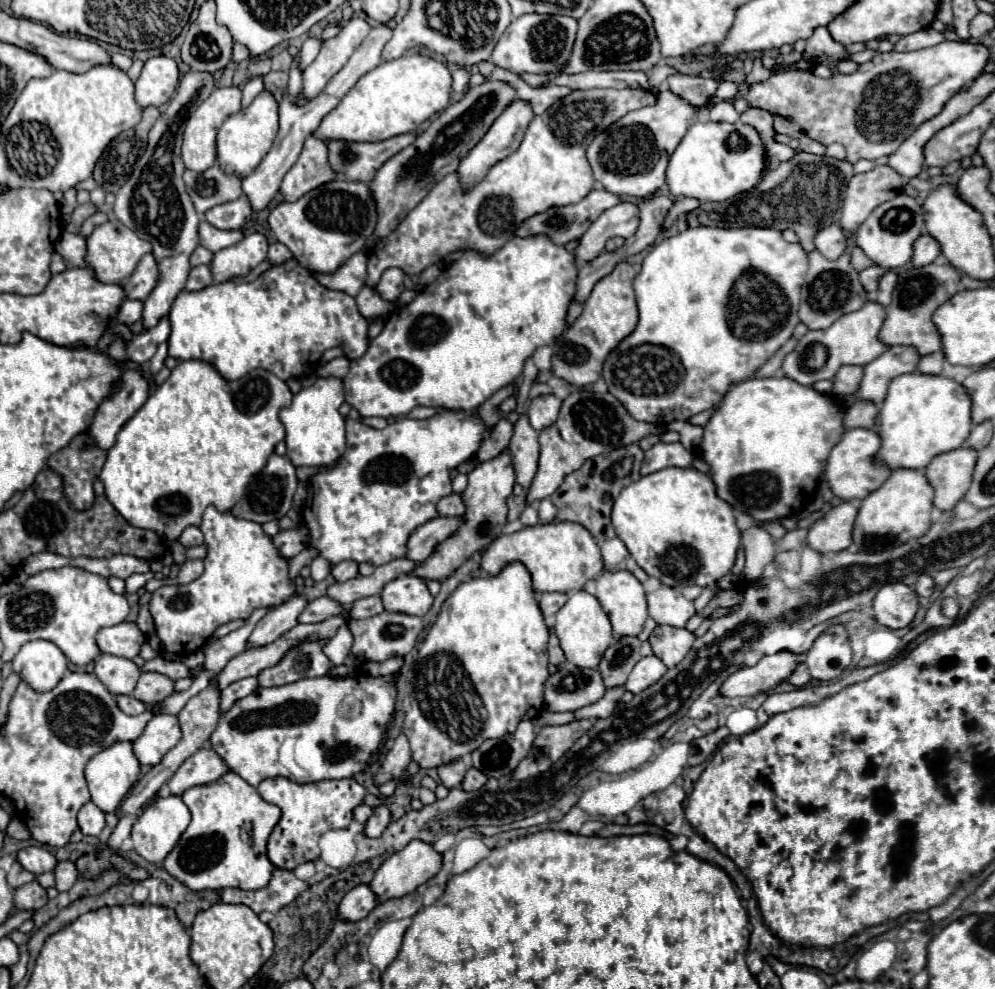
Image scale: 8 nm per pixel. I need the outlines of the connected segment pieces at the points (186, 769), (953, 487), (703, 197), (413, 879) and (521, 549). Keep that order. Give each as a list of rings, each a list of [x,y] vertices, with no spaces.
[[[205,746],[201,748],[201,752],[195,752],[181,764],[181,768],[169,780],[167,788],[171,790],[171,794],[181,796],[185,790],[199,784],[209,784],[227,772],[231,772],[231,768],[221,760],[221,756],[217,756],[211,746]]]
[[[957,448],[945,454],[937,454],[925,468],[925,476],[935,490],[933,506],[939,510],[953,510],[953,506],[965,496],[971,484],[971,474],[977,462],[973,448]]]
[[[693,122],[667,166],[667,184],[673,196],[691,196],[701,202],[727,200],[755,188],[767,170],[767,152],[759,132],[743,122]]]
[[[411,840],[401,852],[395,852],[379,866],[379,870],[375,872],[375,878],[371,882],[371,888],[381,902],[389,900],[389,898],[399,898],[399,896],[411,894],[417,890],[417,886],[431,880],[441,870],[441,864],[443,864],[443,856],[431,844],[425,844],[423,840]]]
[[[549,522],[521,528],[513,534],[501,534],[485,552],[481,552],[481,568],[487,574],[499,574],[513,560],[527,566],[535,592],[569,592],[581,590],[589,580],[603,572],[603,558],[593,536],[575,522]]]

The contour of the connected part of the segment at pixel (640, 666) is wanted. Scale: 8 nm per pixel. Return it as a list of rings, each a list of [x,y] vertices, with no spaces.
[[[647,656],[647,658],[639,660],[637,666],[633,668],[633,672],[629,674],[629,678],[625,682],[625,690],[639,694],[639,692],[651,688],[655,682],[659,682],[659,678],[665,672],[667,672],[667,666],[657,656]]]

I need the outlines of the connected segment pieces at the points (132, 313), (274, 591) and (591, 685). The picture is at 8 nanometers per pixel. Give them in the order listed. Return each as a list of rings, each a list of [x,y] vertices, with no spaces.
[[[125,300],[119,308],[117,318],[113,320],[113,324],[135,324],[137,320],[141,320],[141,312],[143,312],[143,302],[141,300]]]
[[[209,506],[203,514],[201,532],[205,536],[205,548],[207,548],[207,556],[203,558],[205,572],[189,584],[161,586],[151,596],[151,616],[155,620],[157,634],[163,642],[165,652],[171,654],[181,656],[191,654],[209,640],[209,636],[215,632],[217,626],[227,624],[231,620],[247,620],[255,608],[279,606],[297,592],[295,582],[289,578],[289,560],[279,554],[271,536],[263,532],[261,524],[235,518],[231,512],[219,512],[217,508]]]
[[[571,664],[561,666],[545,684],[545,706],[551,712],[577,710],[599,702],[605,696],[605,684],[601,672],[583,668],[583,672]]]

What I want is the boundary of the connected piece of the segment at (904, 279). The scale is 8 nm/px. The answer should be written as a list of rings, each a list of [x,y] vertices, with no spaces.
[[[933,262],[921,268],[911,268],[899,274],[897,288],[893,290],[893,300],[887,306],[887,318],[879,332],[879,340],[887,346],[915,346],[921,356],[933,354],[943,348],[941,334],[937,332],[931,316],[933,312],[947,302],[953,294],[959,292],[961,272],[947,262]]]

